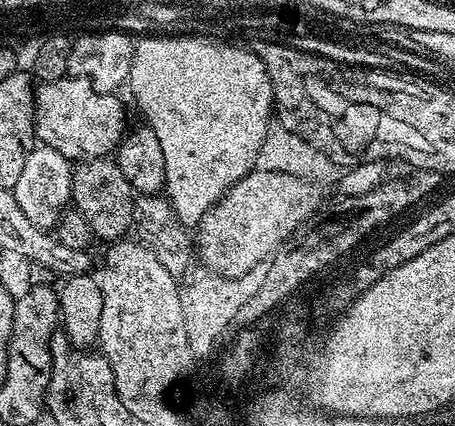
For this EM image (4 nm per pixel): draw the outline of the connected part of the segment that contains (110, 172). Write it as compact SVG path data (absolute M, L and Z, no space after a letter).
M101 157L79 160L72 168L72 198L71 206L81 211L88 224L92 227L92 234L97 240L119 240L127 236L134 223L134 192L130 181L122 177L122 169L116 164L115 158Z

